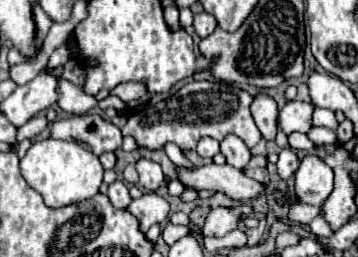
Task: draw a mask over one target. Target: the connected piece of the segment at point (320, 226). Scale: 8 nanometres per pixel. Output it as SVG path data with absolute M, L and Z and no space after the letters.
M322 215L314 217L308 227L310 227L310 231L312 231L316 237L330 237L330 235L334 235L334 231L330 229L330 225L326 223L326 219L324 219Z

